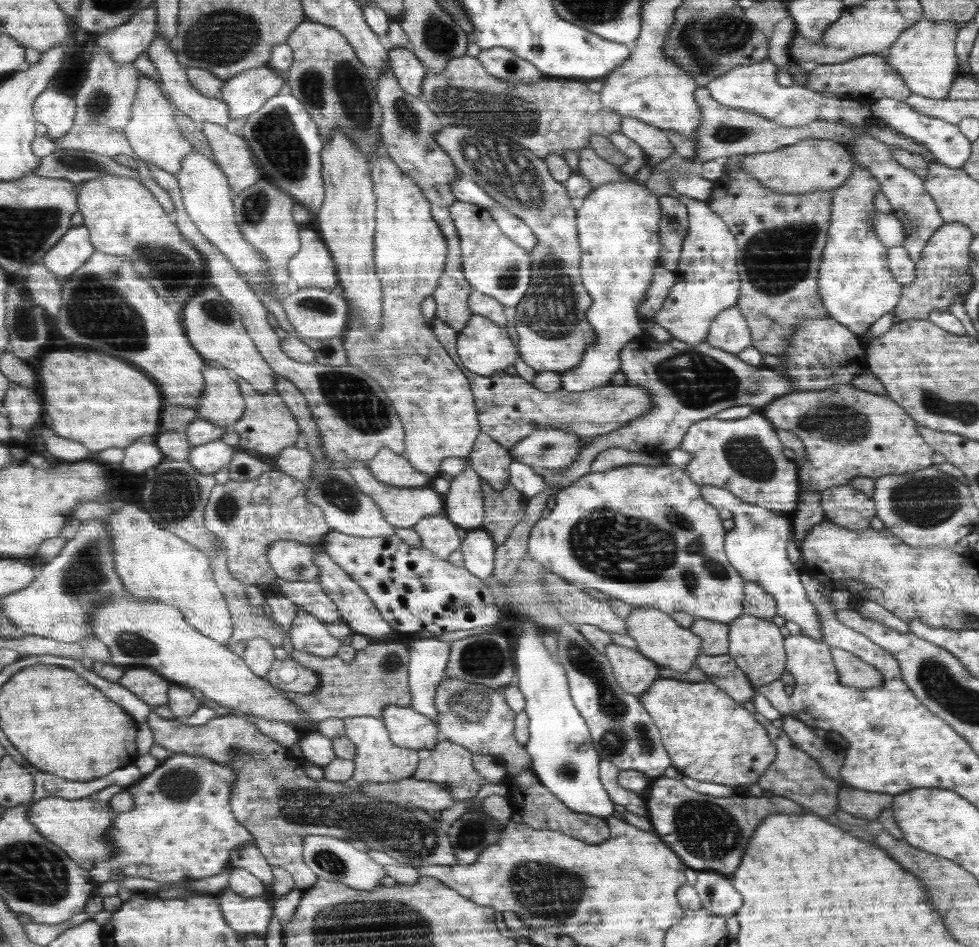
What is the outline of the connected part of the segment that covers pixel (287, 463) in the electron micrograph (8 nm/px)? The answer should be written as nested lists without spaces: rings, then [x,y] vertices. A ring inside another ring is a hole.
[[[289,446],[276,457],[274,468],[306,483],[314,470],[314,462],[315,460],[307,448]]]

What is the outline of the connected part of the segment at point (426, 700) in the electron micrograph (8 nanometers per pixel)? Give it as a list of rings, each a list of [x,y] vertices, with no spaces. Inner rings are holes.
[[[414,637],[407,646],[409,648],[409,668],[408,668],[408,687],[412,700],[409,707],[420,714],[427,715],[436,722],[439,727],[439,714],[437,713],[435,696],[438,694],[439,687],[445,680],[444,674],[447,671],[447,664],[451,659],[451,642],[444,642],[436,637]]]

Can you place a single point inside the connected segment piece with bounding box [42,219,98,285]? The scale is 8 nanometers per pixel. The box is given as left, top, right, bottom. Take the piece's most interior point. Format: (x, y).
(76, 249)

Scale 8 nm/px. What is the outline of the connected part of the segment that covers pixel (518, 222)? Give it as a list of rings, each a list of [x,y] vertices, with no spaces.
[[[492,208],[488,211],[492,219],[498,224],[498,227],[508,238],[518,243],[518,246],[524,247],[529,255],[534,250],[536,238],[532,229],[530,229],[519,217],[512,215],[502,208]]]

